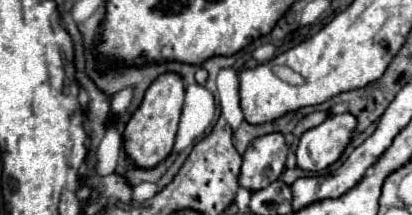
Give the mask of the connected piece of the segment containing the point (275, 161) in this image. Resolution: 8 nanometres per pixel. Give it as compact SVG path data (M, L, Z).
M275 132L255 138L243 154L239 186L257 192L275 182L285 170L287 146L285 136Z

